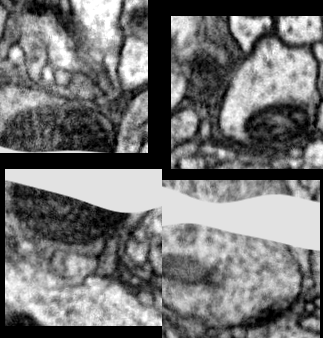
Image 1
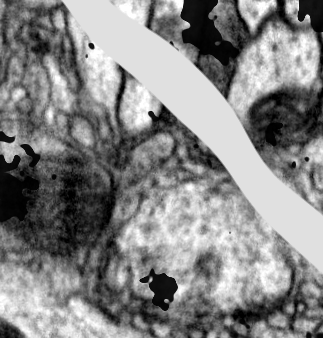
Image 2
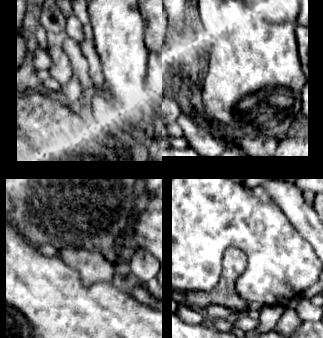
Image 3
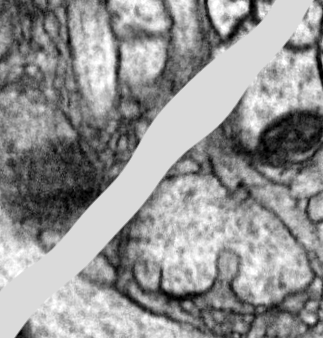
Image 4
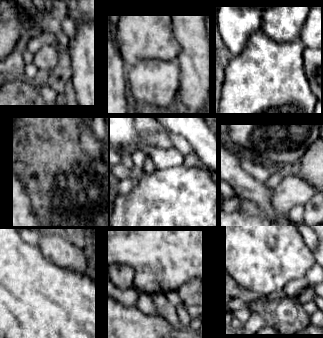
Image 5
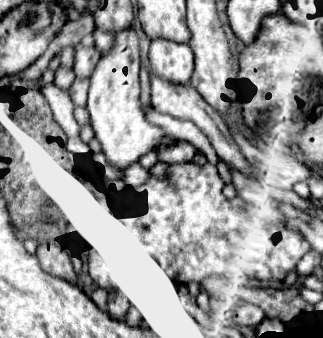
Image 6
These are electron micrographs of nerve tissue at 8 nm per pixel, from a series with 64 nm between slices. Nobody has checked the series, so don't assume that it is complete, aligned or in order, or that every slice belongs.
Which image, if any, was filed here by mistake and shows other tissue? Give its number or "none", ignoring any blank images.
none

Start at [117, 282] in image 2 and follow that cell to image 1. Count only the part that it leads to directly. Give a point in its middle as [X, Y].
[137, 248]

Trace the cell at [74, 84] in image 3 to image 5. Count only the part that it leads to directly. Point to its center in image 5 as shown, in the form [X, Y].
[46, 59]

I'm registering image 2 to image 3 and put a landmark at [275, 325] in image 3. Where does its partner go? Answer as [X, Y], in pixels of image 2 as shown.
[247, 333]

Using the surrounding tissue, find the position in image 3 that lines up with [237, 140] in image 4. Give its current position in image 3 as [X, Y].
[209, 108]

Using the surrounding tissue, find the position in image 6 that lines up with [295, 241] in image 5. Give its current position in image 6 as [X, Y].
[296, 229]

